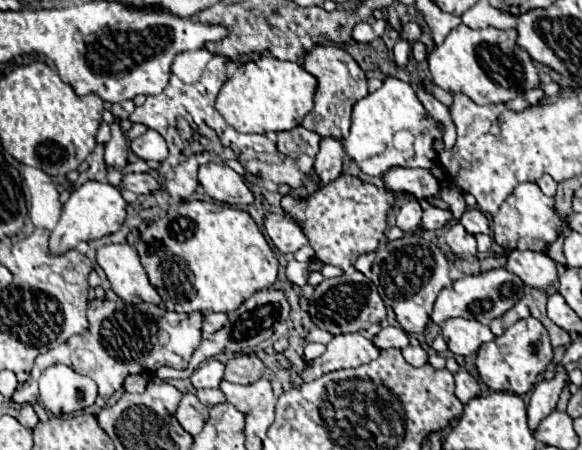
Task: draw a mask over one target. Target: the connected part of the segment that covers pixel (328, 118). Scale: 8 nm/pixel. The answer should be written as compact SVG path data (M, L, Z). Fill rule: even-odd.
M314 46L306 54L304 68L318 80L318 88L316 88L316 98L314 98L314 110L304 118L302 126L316 132L322 138L334 136L338 140L344 140L348 136L350 114L352 114L354 104L368 96L366 74L360 70L354 58L338 46Z

